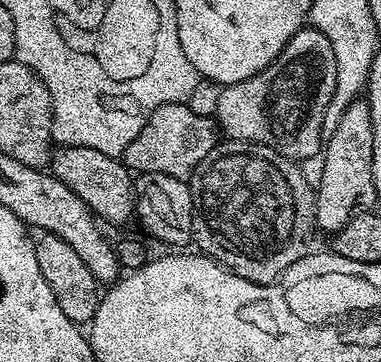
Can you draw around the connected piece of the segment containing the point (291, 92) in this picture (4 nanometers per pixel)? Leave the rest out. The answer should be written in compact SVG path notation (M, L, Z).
M305 25L285 45L283 54L270 63L261 73L249 77L245 81L228 83L223 87L221 102L217 105L214 118L228 140L240 139L242 143L260 143L287 159L311 161L320 154L325 143L323 122L325 109L329 109L329 97L333 97L333 89L337 85L337 61L333 57L333 45L325 33L316 27Z

